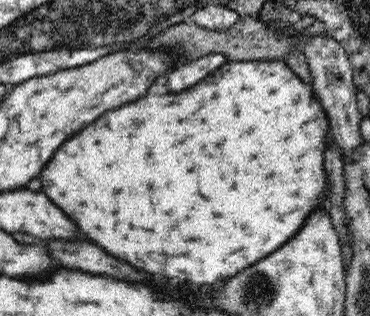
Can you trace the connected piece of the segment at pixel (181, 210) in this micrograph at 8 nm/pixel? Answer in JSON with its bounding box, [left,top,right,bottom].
[40,60,330,284]

